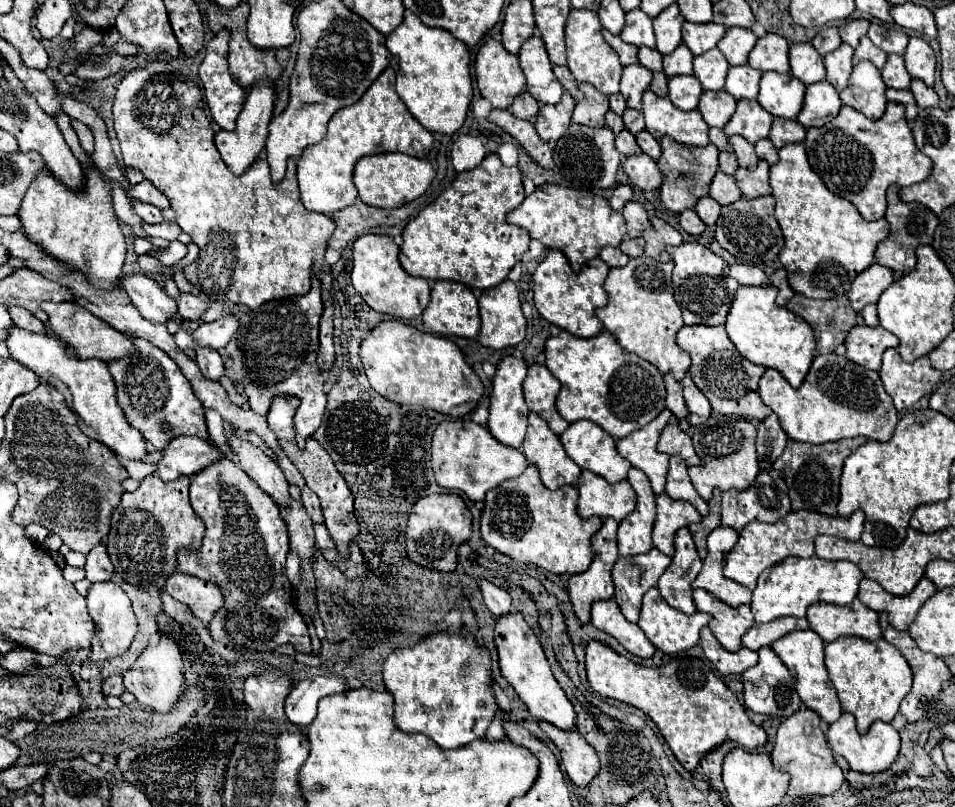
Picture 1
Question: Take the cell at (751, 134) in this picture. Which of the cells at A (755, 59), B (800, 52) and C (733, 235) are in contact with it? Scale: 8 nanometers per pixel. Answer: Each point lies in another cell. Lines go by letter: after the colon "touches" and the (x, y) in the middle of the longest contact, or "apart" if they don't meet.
A: apart
B: apart
C: apart

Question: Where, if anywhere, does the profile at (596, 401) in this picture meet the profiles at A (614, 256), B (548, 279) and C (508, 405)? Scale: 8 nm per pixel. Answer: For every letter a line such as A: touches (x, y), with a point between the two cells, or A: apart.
A: apart
B: touches (580, 336)
C: apart

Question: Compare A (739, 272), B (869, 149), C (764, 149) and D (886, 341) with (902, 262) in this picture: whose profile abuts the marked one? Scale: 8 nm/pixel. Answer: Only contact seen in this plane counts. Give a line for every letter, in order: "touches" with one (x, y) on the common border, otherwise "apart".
A: apart
B: touches (886, 196)
C: apart
D: apart

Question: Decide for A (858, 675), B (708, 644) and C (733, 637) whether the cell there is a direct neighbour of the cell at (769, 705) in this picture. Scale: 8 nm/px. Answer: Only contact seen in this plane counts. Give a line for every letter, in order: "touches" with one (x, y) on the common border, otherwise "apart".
A: apart
B: touches (752, 666)
C: apart

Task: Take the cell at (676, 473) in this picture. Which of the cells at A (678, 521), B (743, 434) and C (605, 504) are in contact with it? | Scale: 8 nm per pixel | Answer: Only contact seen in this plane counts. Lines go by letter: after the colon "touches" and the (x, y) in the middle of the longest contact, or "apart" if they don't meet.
A: touches (686, 501)
B: touches (695, 487)
C: apart

